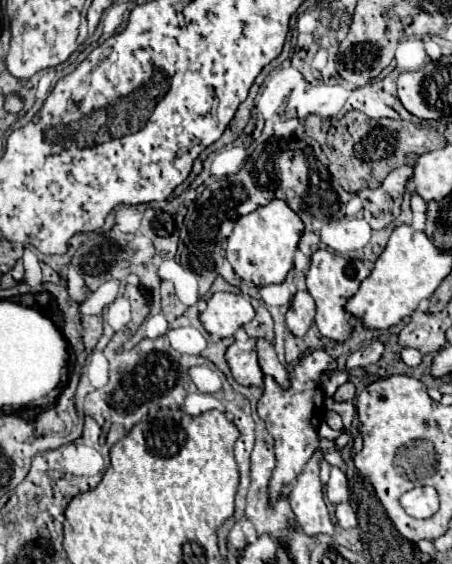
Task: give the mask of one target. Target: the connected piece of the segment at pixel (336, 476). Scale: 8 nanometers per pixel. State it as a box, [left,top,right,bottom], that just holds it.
[327,467,349,505]

